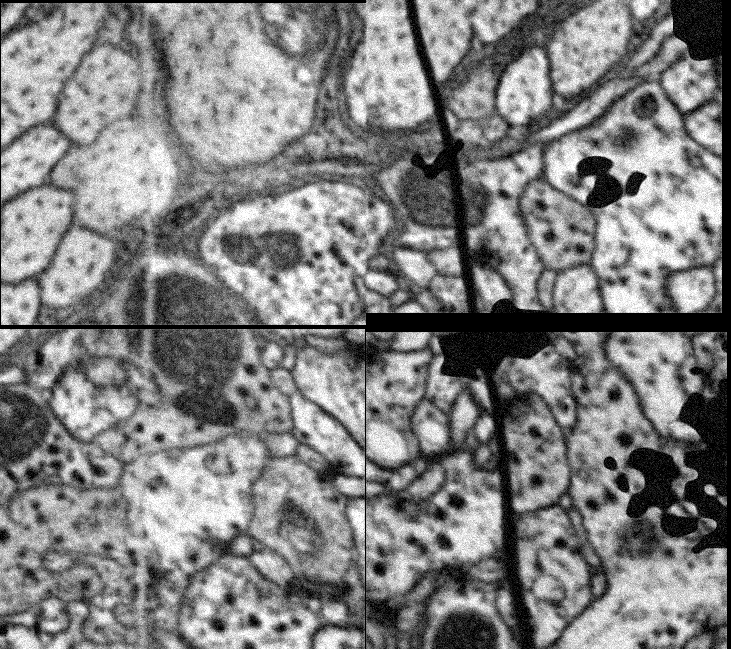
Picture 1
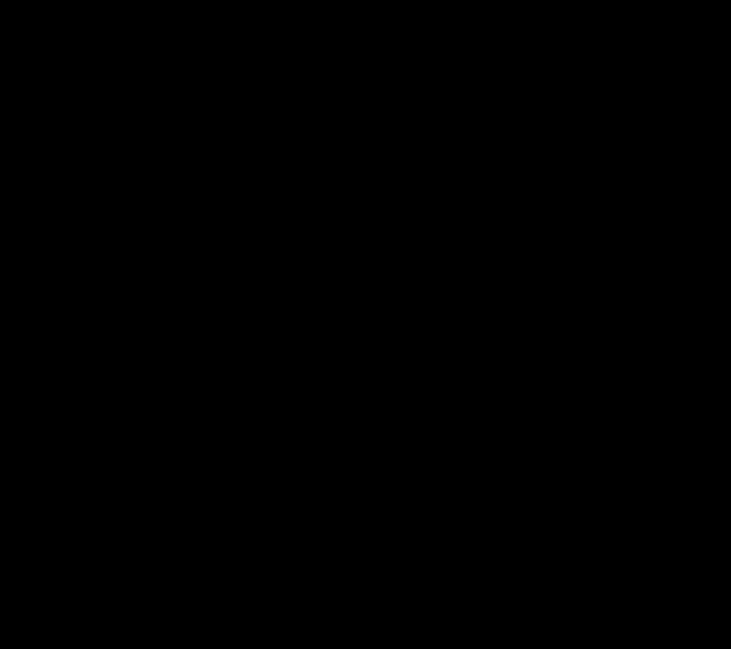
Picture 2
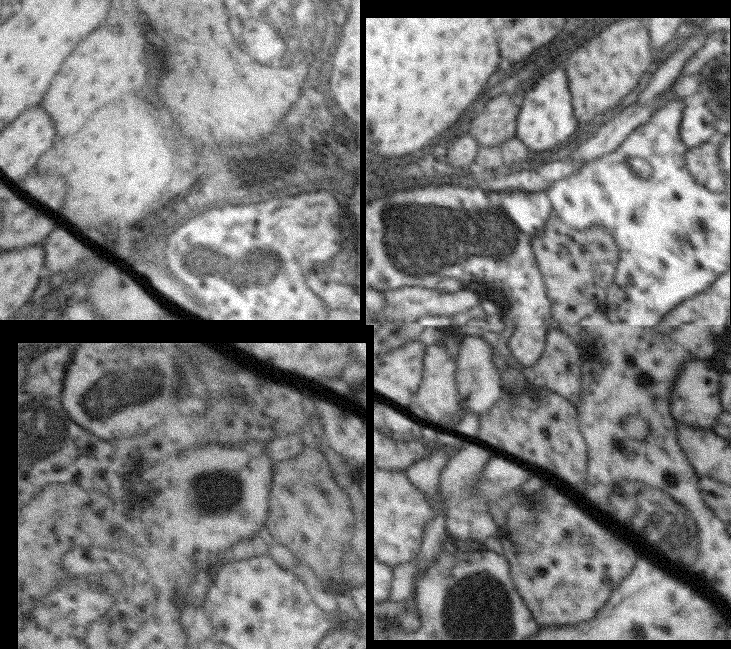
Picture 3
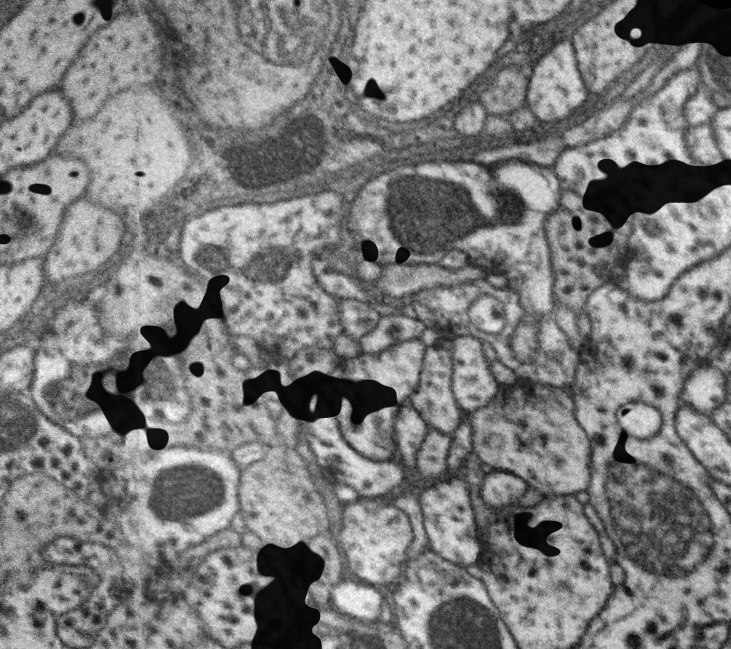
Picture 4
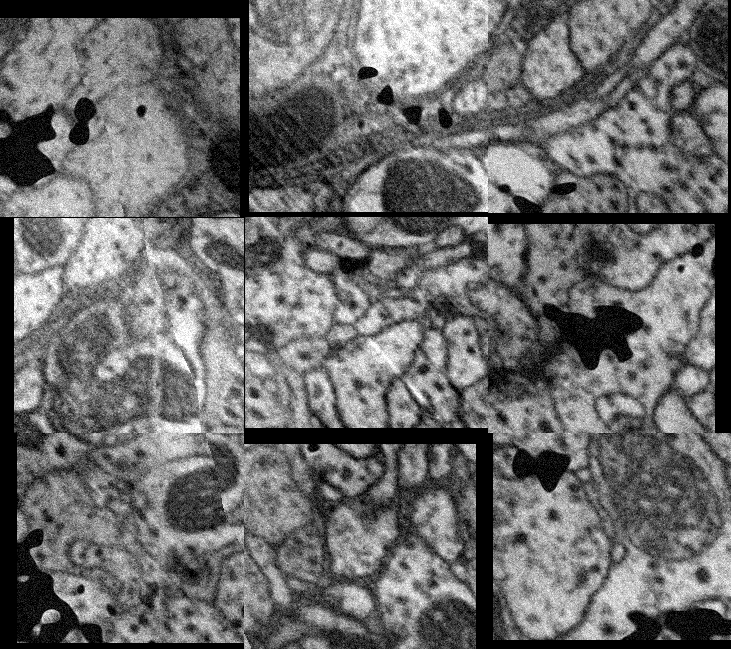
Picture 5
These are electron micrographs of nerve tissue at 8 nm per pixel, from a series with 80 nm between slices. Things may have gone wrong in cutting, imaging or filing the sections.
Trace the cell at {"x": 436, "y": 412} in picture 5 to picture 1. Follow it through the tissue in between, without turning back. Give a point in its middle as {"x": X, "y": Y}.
{"x": 444, "y": 388}

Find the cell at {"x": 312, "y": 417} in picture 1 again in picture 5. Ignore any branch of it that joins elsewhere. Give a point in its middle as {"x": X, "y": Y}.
{"x": 355, "y": 476}

